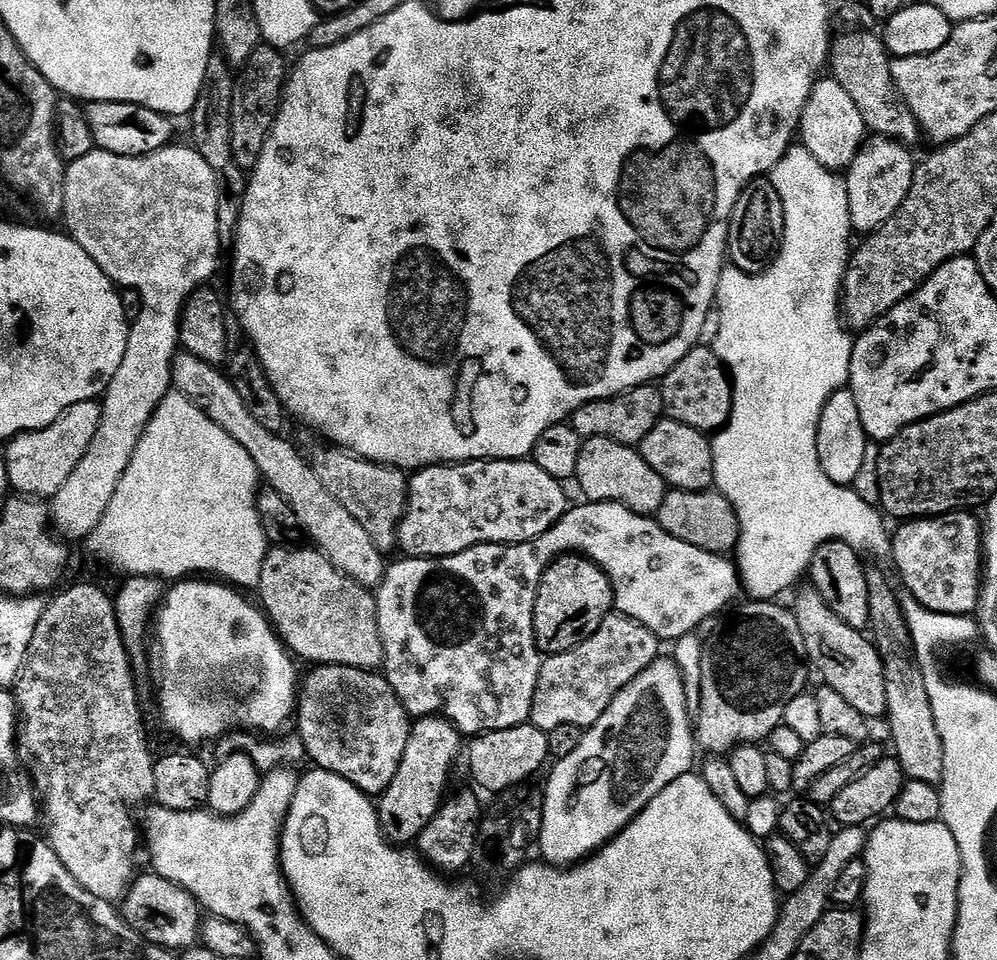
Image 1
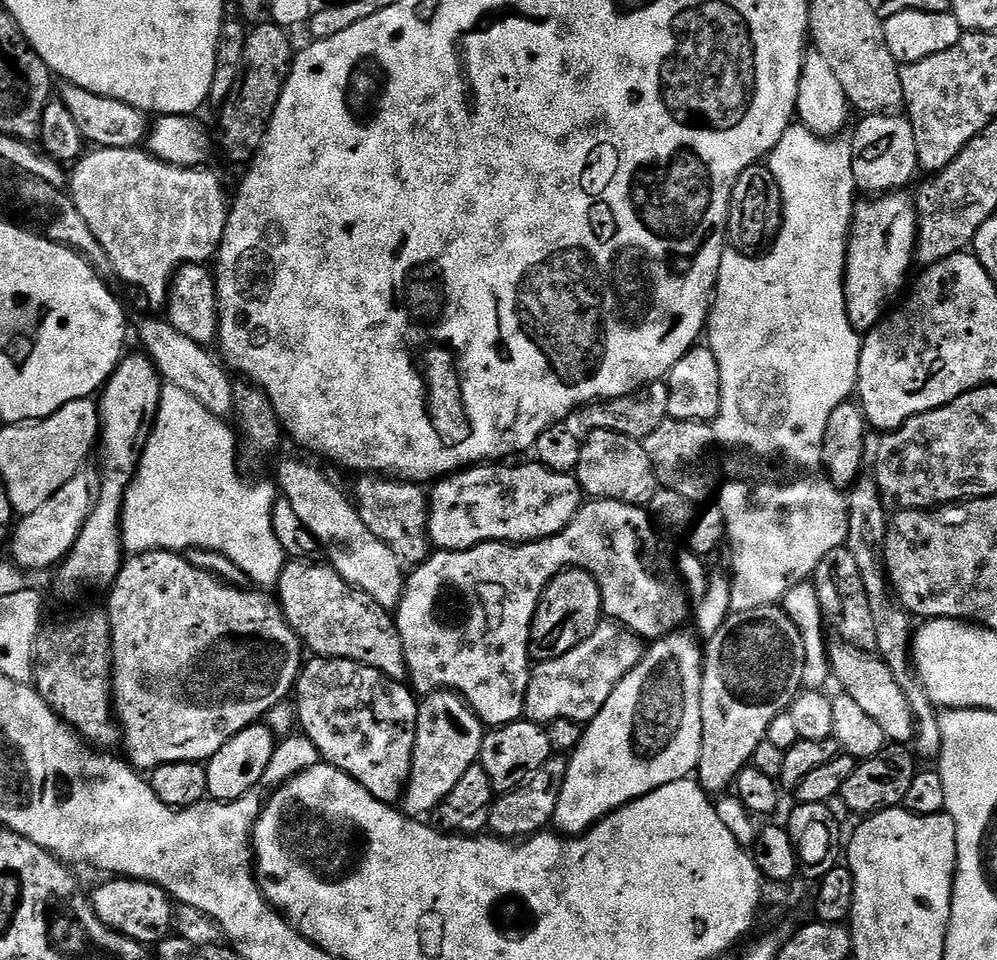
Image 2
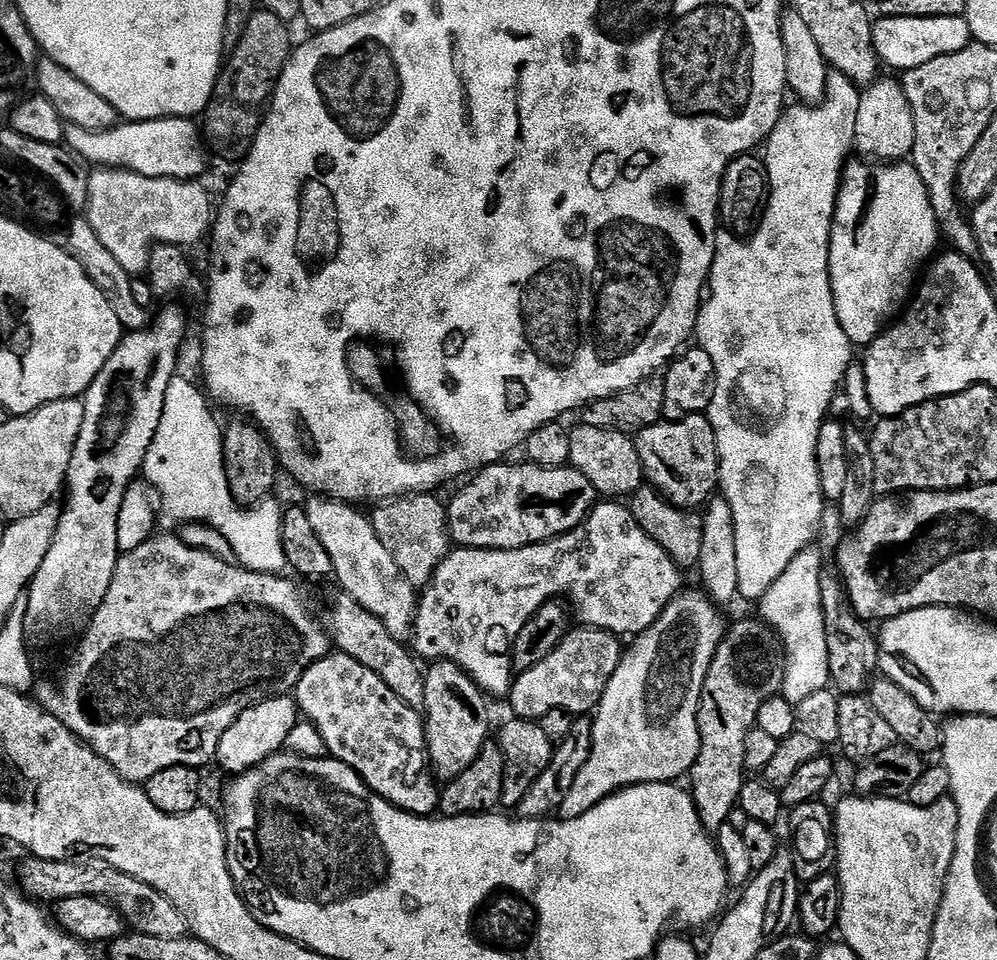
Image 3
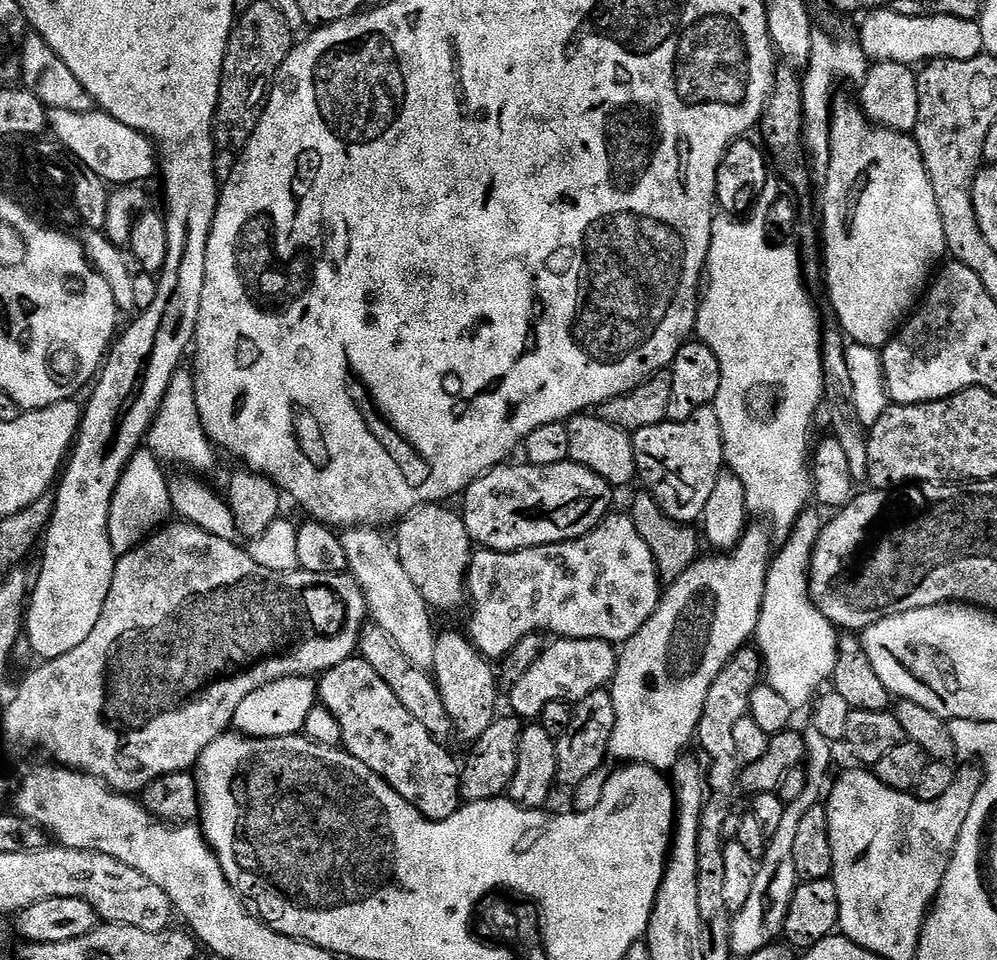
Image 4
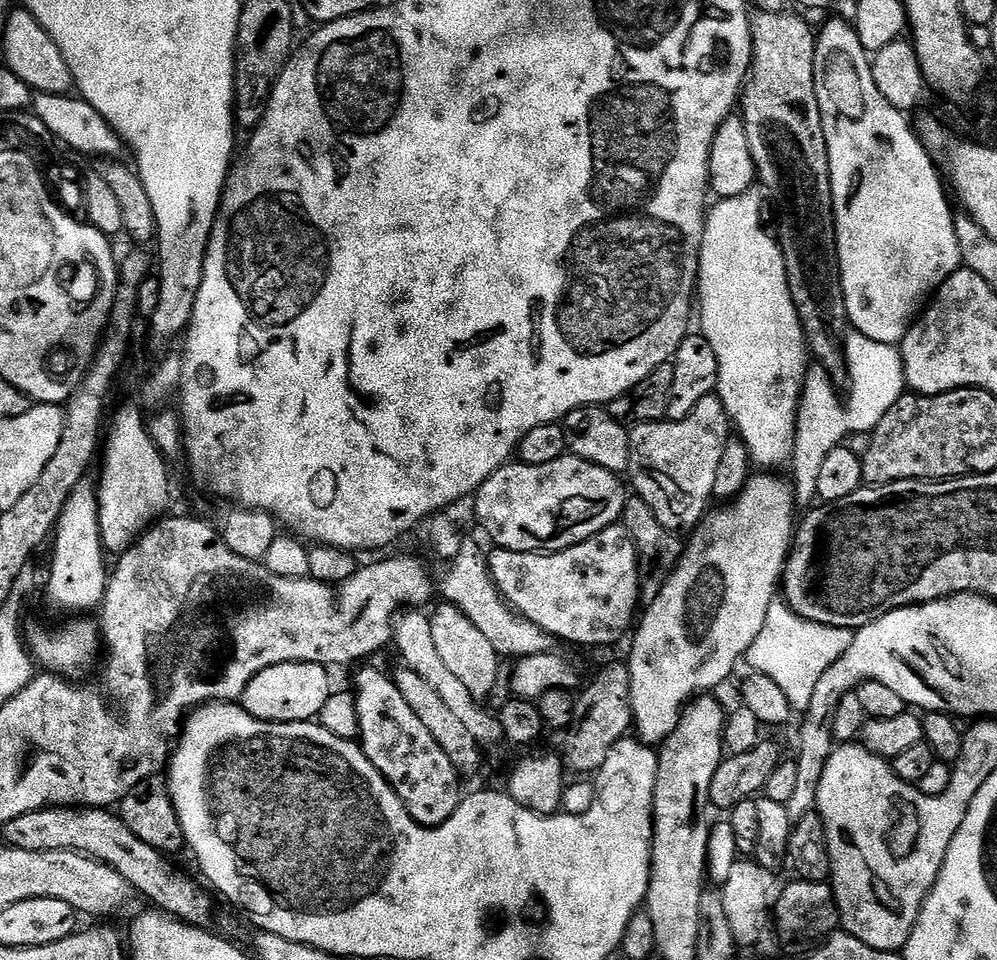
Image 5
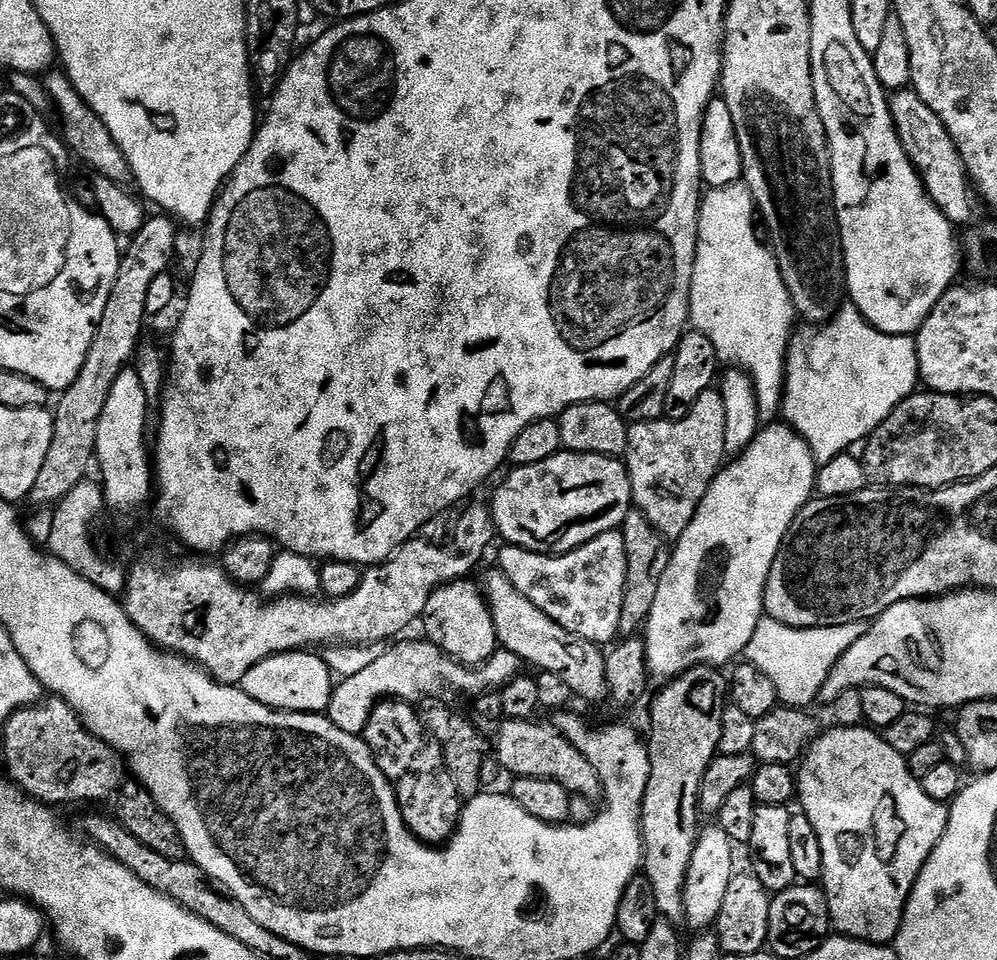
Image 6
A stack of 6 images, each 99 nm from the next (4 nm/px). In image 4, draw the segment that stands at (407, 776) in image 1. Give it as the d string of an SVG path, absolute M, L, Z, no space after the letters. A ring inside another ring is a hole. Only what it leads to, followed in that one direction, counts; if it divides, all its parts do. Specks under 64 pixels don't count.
M441 631L437 635L431 675L435 679L436 688L442 694L446 714L452 719L455 735L460 735L467 742L475 742L486 730L486 726L490 726L498 717L498 672L488 657L472 645L471 639L463 631L460 632Z

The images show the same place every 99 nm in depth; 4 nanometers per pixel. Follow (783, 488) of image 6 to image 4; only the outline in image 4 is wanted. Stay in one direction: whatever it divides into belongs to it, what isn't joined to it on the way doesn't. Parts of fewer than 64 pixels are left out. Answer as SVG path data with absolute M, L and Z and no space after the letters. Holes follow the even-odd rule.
M748 526L744 530L744 535L737 542L735 548L731 551L725 551L723 554L710 554L703 558L698 558L686 570L686 574L682 574L676 580L671 581L663 589L660 604L654 610L654 614L642 626L642 630L638 630L638 634L634 634L628 639L628 643L623 645L622 651L619 653L616 662L616 674L612 678L610 691L612 701L614 702L614 734L610 738L610 746L608 751L611 759L616 762L627 762L629 764L648 764L657 770L670 770L680 761L680 757L689 751L688 743L693 743L694 737L697 735L700 719L702 718L702 710L706 702L706 694L710 690L710 686L714 686L714 678L718 678L718 674L722 671L729 660L732 659L734 653L740 651L755 637L756 627L758 626L758 618L760 617L760 607L762 606L762 598L766 590L766 578L768 577L768 566L774 556L774 542L770 537L769 531L765 528L753 528Z

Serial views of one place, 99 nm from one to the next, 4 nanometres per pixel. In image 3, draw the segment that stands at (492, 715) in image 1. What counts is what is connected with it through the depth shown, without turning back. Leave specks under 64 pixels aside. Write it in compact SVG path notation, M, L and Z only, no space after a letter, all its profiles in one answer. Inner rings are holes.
M597 503L577 528L541 544L525 548L453 547L419 597L416 623L410 637L411 643L416 643L415 655L424 662L448 660L457 664L489 697L507 697L509 677L492 676L492 671L506 664L505 657L515 648L522 626L550 600L567 598L575 615L576 612L580 615L581 625L601 628L621 638L635 638L654 626L668 604L682 591L682 569L642 526L638 526L631 507L624 505L623 508L620 504L623 503Z

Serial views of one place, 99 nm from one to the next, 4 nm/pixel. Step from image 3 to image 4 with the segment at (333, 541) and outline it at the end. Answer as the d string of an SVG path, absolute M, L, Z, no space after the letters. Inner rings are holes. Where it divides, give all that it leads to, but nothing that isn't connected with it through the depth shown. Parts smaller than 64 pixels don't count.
M354 527L340 536L342 546L346 550L349 575L355 578L356 584L364 593L365 607L373 623L377 624L380 629L385 630L398 650L401 650L406 658L410 658L410 662L414 662L414 666L418 666L423 672L431 673L434 666L434 646L437 637L430 616L432 610L428 607L425 599L422 598L417 586L407 575L406 570L403 569L393 545L389 541L387 543L380 535L382 534L377 529Z

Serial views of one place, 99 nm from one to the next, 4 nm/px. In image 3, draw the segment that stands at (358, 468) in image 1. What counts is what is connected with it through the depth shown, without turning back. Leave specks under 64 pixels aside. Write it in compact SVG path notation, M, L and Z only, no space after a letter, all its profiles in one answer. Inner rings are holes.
M436 494L402 496L381 503L370 512L374 532L382 540L383 546L394 556L402 574L417 590L427 588L450 551L448 509L445 501L440 501L438 497Z

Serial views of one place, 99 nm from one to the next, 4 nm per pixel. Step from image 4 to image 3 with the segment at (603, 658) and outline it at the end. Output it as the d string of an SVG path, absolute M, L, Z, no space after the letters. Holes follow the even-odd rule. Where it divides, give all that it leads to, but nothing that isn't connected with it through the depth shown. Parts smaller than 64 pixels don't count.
M573 627L553 652L546 654L538 666L519 673L510 684L510 701L517 717L537 722L550 710L566 710L573 714L588 714L599 705L606 686L618 670L626 648L621 637L601 628Z

